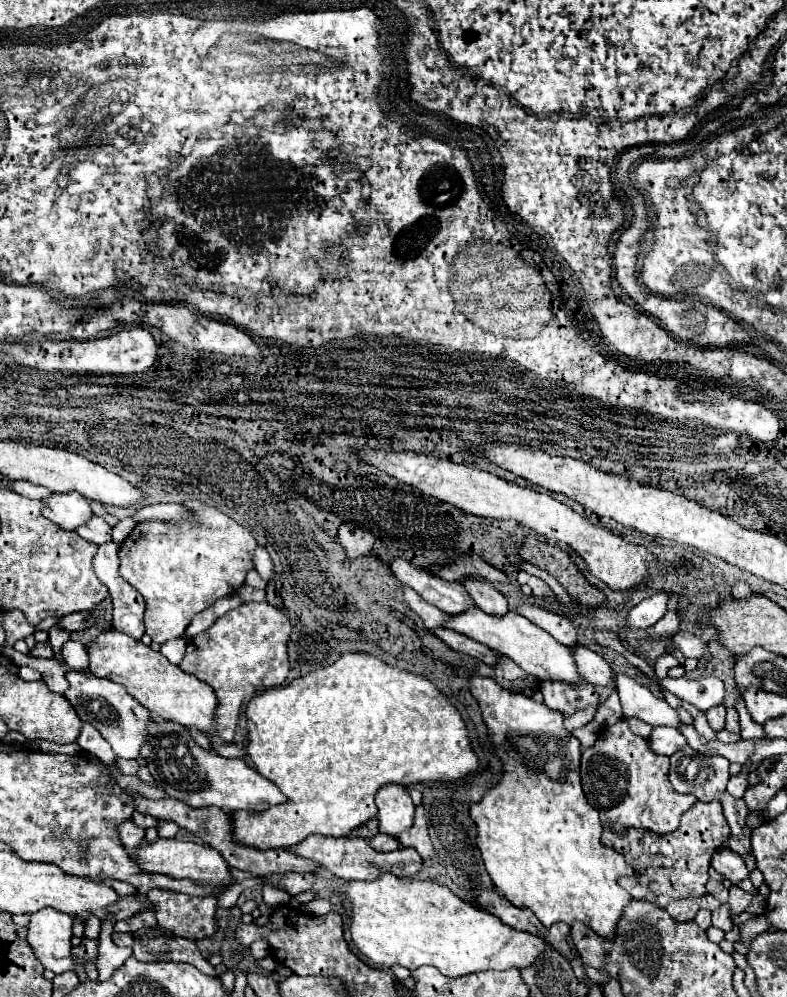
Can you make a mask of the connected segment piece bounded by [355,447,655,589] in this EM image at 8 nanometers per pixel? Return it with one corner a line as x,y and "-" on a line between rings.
363,447
363,449
355,449
355,455
363,463
377,467
389,477
395,477
397,481
413,485
421,493
431,495
443,503
451,503
467,513
473,513
477,517
491,517
491,519
513,519
521,525
527,525
537,535
547,537
549,541
567,543
585,559
591,575
601,579
609,587
629,589
629,587
641,585
643,577
649,575
649,563
655,561
655,557
645,547
627,543
621,537
609,533
607,529
591,525
585,515
575,513
571,507
559,503
551,495
543,495
533,489
519,487
513,481
505,481
477,467
459,465
449,459
437,459
431,455
413,453
413,451
383,451
383,449

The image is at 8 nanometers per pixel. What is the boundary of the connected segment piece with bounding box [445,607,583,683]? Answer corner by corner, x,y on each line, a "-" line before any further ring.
469,607
467,611
459,615
451,615
449,621
445,623
447,629
453,629
457,633
467,635
473,641
483,643
485,647
513,659
519,667
523,667
527,673
535,675
537,679
557,679
557,681
567,681
567,683
583,683
575,671
573,663
573,653
571,647
555,641
547,631
531,623
519,613
505,613
505,615
489,615
481,611
479,607

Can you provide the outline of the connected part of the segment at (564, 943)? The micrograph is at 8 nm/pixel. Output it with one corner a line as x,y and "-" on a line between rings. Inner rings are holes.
553,923
551,925
551,945
561,951
561,955
569,957
569,941
567,941
567,935
569,935
569,925
565,923

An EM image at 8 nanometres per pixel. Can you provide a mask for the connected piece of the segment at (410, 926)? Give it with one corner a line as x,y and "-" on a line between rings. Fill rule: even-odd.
385,873
369,883
339,881
329,887
337,895
353,901
353,941
363,955
381,967
397,963
413,971
421,965
433,965
445,977
461,977
487,969
531,967
549,947
543,937
507,927
491,913
473,907
447,887
431,881
403,881

